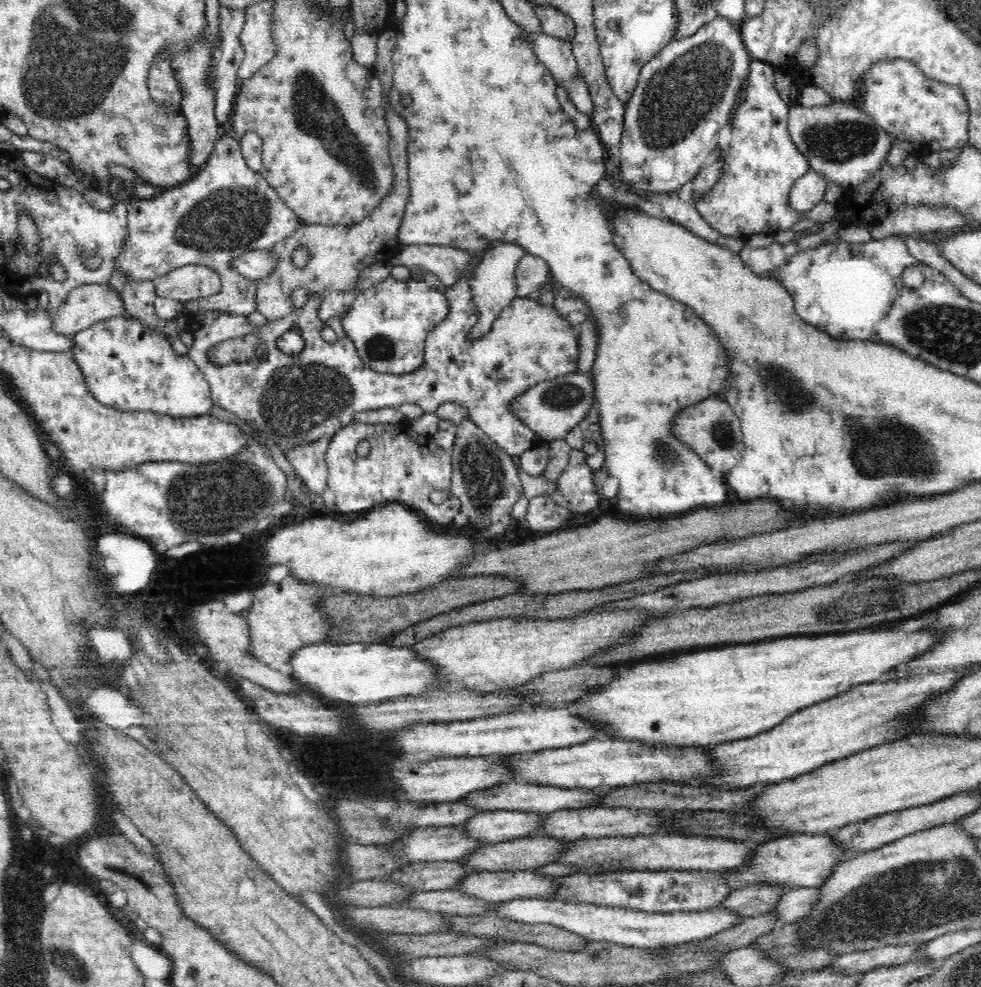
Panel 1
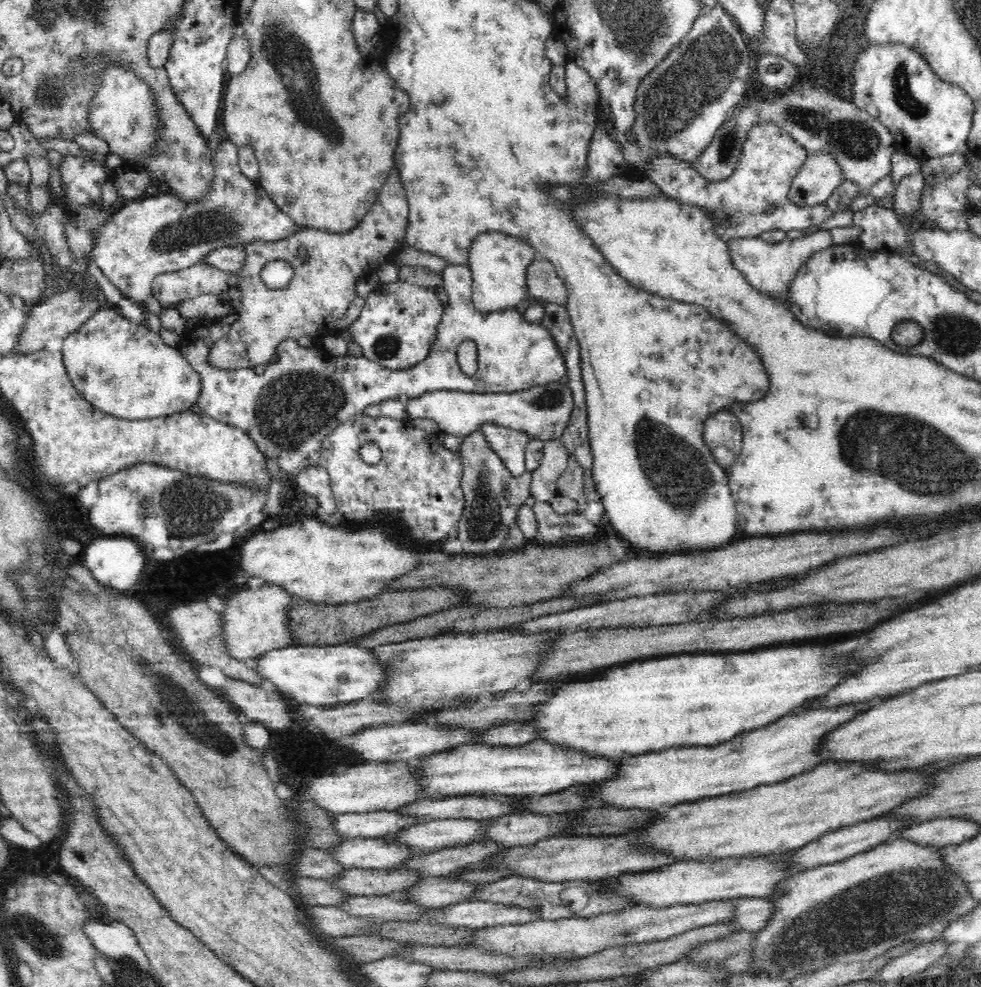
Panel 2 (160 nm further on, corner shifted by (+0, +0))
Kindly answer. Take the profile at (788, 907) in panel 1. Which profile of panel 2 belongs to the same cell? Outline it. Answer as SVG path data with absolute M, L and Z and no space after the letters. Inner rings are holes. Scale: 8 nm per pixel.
M738 897L734 899L734 918L728 922L735 928L755 932L763 929L774 914L774 903L765 898Z

